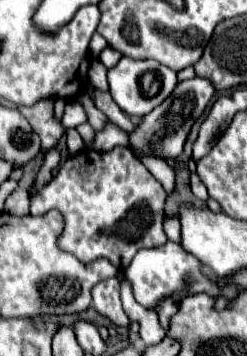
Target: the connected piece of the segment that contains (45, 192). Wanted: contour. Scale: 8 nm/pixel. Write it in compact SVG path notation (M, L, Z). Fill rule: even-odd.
M84 149L68 159L56 177L30 199L30 215L44 215L50 209L62 211L66 219L60 247L88 263L96 257L108 257L118 269L126 269L140 249L164 245L164 203L166 191L128 149L110 151Z

